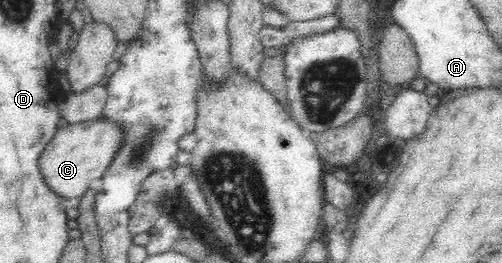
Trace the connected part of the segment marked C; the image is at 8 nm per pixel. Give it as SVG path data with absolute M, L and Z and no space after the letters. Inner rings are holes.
M99 118L68 124L60 128L40 152L40 159L38 159L40 174L50 191L63 199L84 195L84 192L89 190L90 182L101 179L102 175L108 171L124 134L125 131L119 123Z

